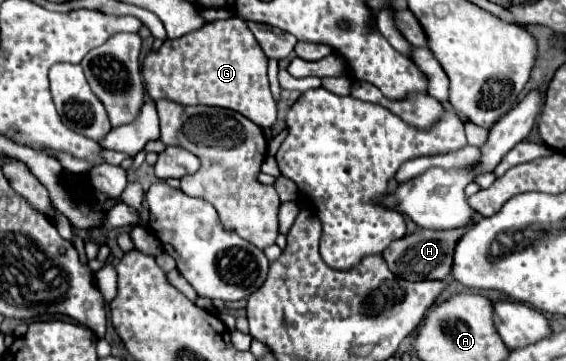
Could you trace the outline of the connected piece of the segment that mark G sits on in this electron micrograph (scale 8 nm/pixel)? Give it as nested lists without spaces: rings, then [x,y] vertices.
[[[241,17],[213,21],[179,39],[167,39],[163,47],[145,57],[143,81],[153,101],[169,99],[181,105],[213,105],[243,113],[267,129],[277,119],[277,105],[267,81],[269,59],[261,53],[253,33]]]

